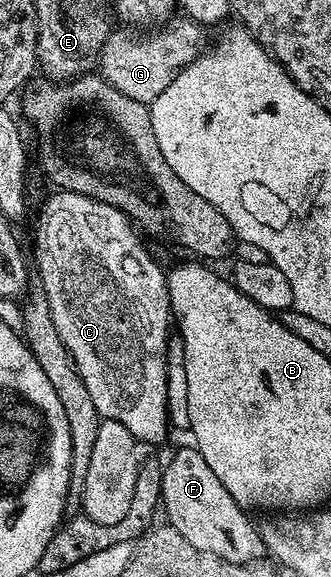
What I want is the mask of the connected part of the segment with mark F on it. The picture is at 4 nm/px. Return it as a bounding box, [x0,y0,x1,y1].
[161,445,266,560]

